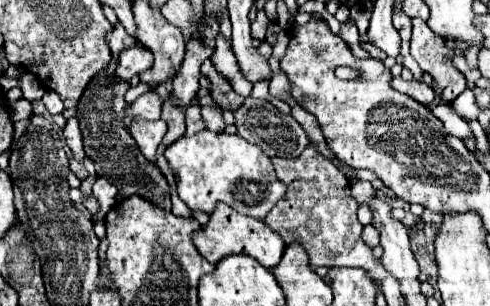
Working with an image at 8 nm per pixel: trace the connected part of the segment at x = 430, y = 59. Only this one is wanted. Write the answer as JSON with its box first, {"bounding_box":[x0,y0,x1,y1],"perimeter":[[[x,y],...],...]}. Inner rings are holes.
{"bounding_box":[411,17,467,101],"perimeter":[[[419,17],[413,21],[413,37],[411,37],[411,55],[419,63],[419,67],[431,73],[437,81],[437,93],[443,101],[453,101],[467,87],[465,77],[451,65],[453,47],[447,47],[445,39],[435,35],[427,23]]]}

